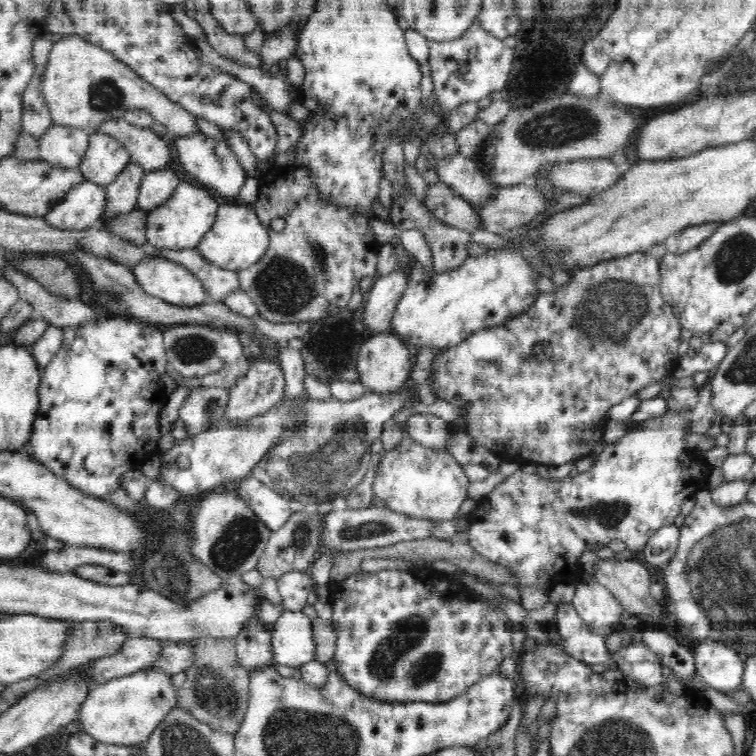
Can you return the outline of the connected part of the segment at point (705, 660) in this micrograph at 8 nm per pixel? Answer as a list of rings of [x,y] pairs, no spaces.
[[[699,642],[693,650],[695,672],[701,680],[725,692],[740,689],[745,661],[723,642]]]

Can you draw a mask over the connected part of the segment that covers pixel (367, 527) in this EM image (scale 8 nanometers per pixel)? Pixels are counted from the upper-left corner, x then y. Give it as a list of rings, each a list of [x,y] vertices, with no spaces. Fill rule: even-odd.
[[[374,505],[360,509],[334,510],[324,516],[321,548],[340,549],[348,553],[360,549],[385,547],[399,542],[428,538],[432,536],[432,530],[437,525],[438,521],[432,521],[432,519],[414,518]]]

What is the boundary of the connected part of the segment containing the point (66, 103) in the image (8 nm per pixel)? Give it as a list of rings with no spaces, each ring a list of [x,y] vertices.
[[[76,33],[62,37],[52,45],[43,74],[40,93],[54,125],[93,131],[108,119],[123,118],[124,111],[138,109],[148,111],[155,122],[166,126],[175,138],[200,133],[196,116],[139,78],[114,54],[84,40]]]

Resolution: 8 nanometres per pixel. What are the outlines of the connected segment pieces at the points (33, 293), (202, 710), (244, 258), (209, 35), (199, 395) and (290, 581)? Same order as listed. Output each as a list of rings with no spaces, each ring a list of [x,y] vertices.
[[[8,266],[2,278],[16,285],[19,300],[29,302],[34,308],[34,318],[44,318],[48,324],[56,327],[85,326],[88,322],[97,322],[98,313],[80,300],[65,300],[48,292],[37,280]]]
[[[200,638],[187,644],[192,646],[195,658],[190,668],[186,670],[185,681],[177,690],[177,708],[193,714],[214,730],[236,734],[248,709],[250,673],[238,664],[235,641]]]
[[[232,202],[222,204],[218,207],[214,226],[201,238],[195,249],[208,262],[226,270],[239,271],[254,265],[267,251],[269,230],[250,206],[234,205]]]
[[[192,12],[192,19],[196,20],[196,22],[202,20],[200,27],[206,33],[206,39],[208,39],[208,43],[212,45],[212,48],[216,49],[223,57],[236,63],[252,67],[262,66],[262,57],[248,50],[244,45],[242,36],[223,31],[210,13]]]
[[[199,386],[192,390],[179,408],[188,436],[197,436],[224,418],[228,401],[228,388]]]
[[[292,570],[292,572],[282,574],[277,580],[277,586],[283,608],[292,612],[302,611],[302,608],[306,606],[306,600],[308,600],[308,594],[310,594],[313,585],[314,579],[311,578],[308,571]]]

